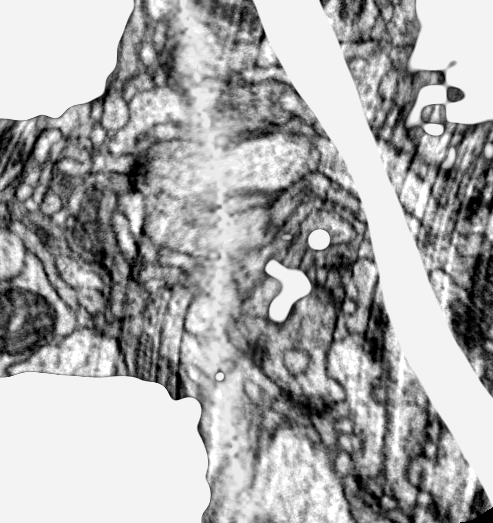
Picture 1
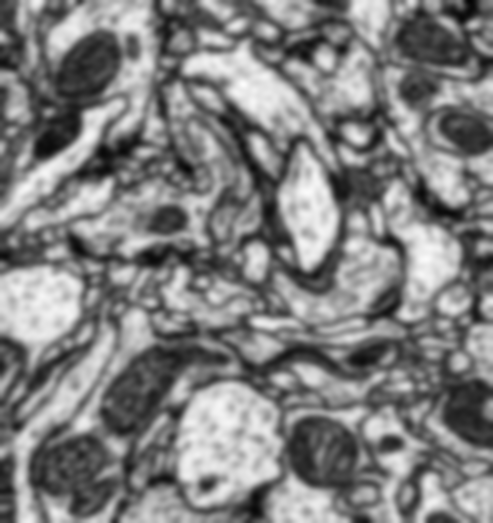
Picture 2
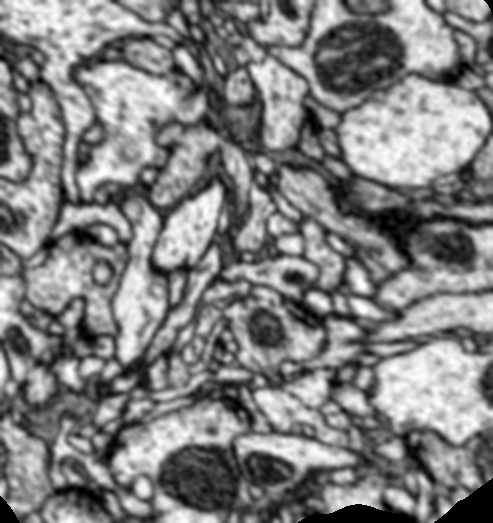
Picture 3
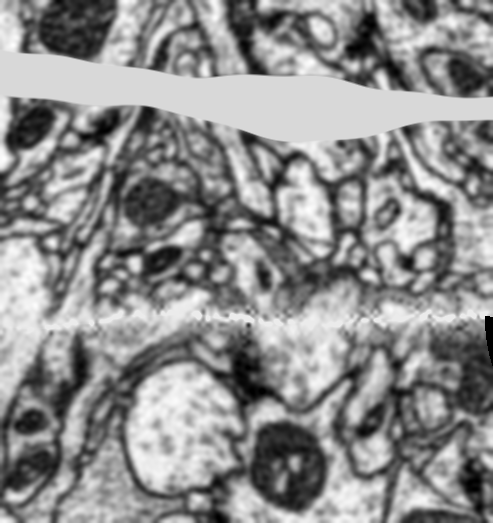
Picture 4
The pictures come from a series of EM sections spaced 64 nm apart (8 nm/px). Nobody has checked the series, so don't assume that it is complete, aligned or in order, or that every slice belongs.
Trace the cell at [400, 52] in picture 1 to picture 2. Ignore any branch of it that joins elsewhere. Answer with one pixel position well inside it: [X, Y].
[334, 33]

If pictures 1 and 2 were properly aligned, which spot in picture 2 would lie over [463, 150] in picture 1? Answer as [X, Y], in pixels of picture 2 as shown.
[217, 0]

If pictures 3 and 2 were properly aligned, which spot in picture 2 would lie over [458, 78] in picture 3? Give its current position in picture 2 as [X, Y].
[253, 503]

